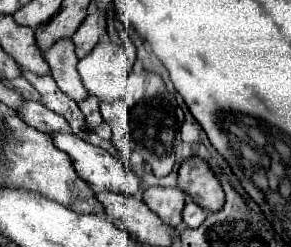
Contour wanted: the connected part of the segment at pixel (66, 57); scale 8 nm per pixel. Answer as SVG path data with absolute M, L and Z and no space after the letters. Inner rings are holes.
M62 39L62 41L56 41L50 49L46 49L46 53L42 53L44 59L48 61L50 65L50 71L52 71L52 77L54 81L58 83L58 87L70 95L74 101L82 101L86 99L86 89L78 77L78 71L76 71L76 63L78 63L78 57L74 53L74 43L72 39Z

